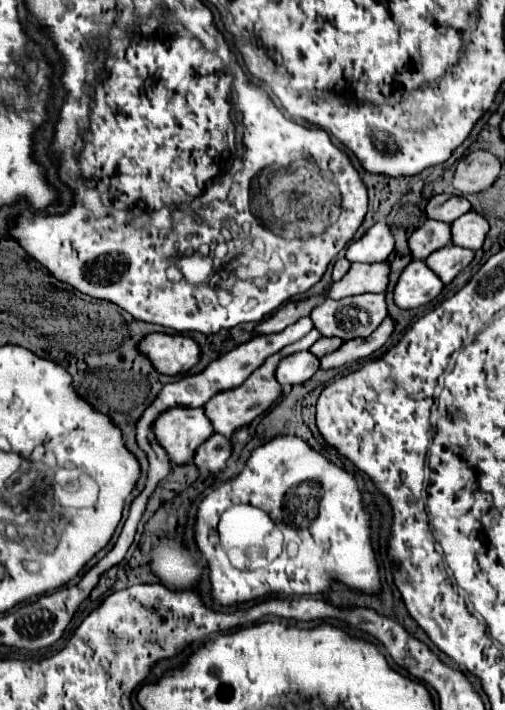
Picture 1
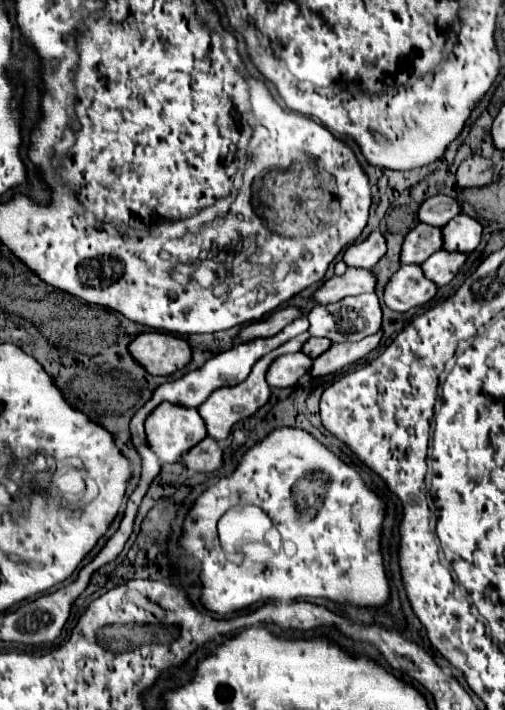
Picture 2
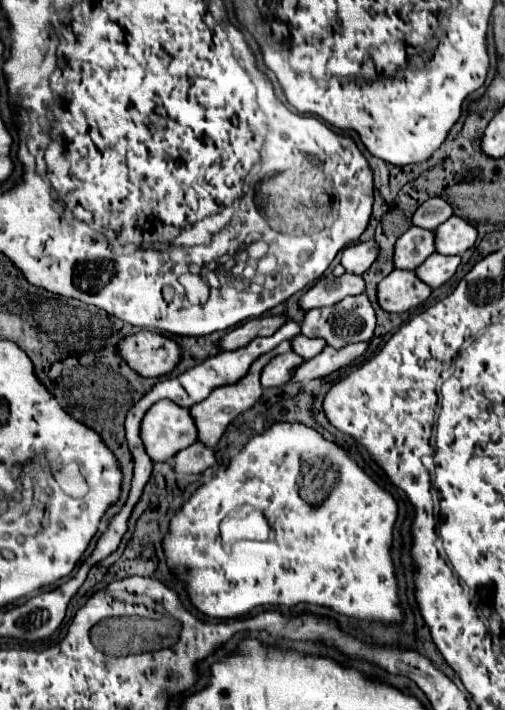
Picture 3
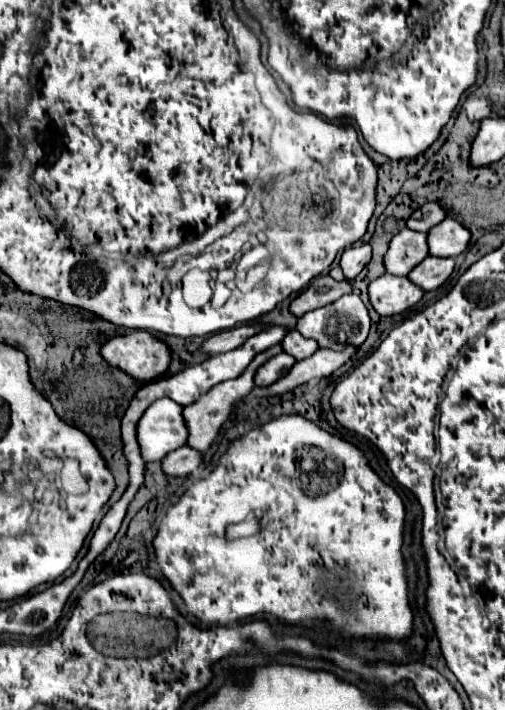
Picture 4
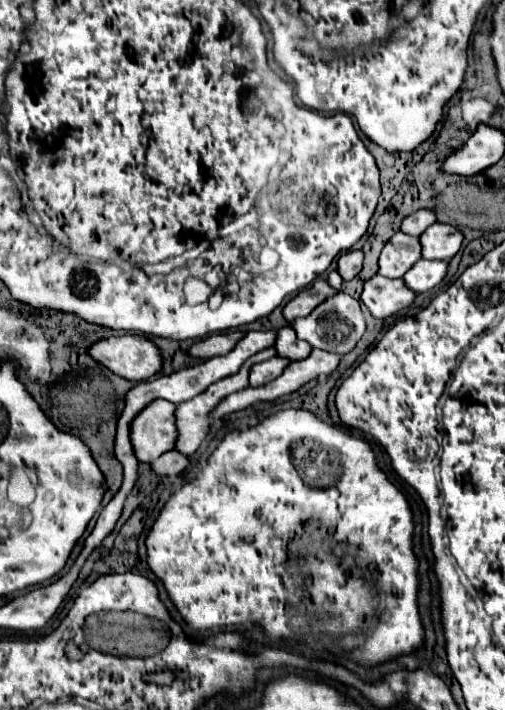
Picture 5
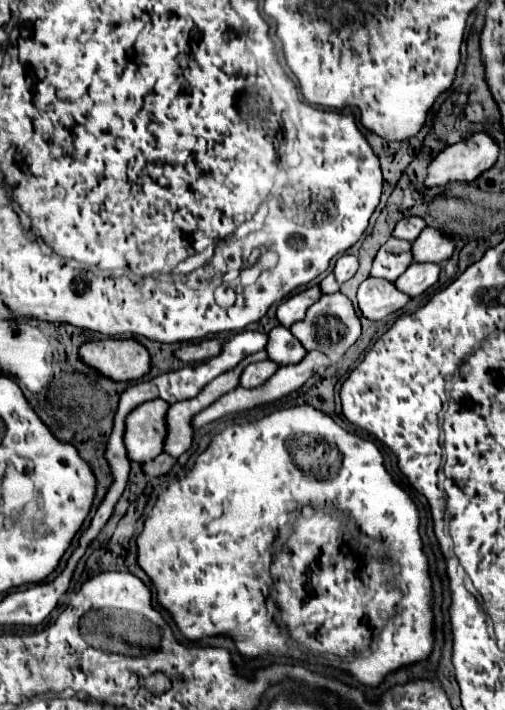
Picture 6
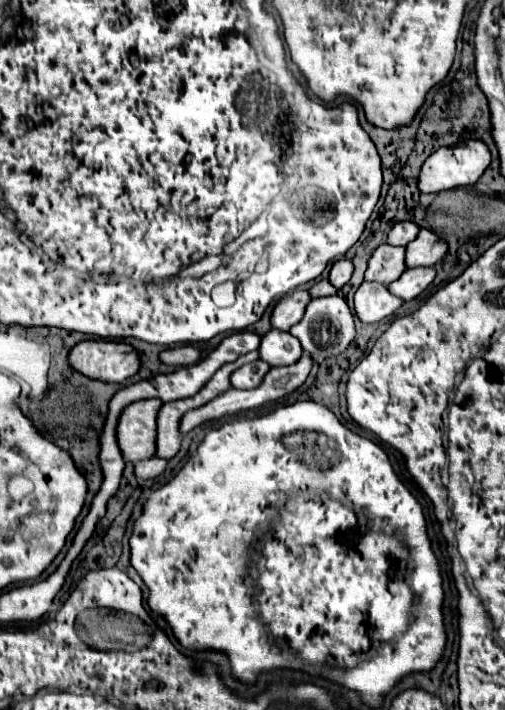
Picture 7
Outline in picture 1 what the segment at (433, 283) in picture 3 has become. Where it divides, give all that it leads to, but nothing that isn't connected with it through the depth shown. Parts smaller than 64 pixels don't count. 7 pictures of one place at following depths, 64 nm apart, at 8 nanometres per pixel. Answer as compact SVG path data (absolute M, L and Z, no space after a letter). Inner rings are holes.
M450 244L448 248L440 248L432 252L424 262L444 284L450 284L458 276L458 272L472 262L472 258L474 258L472 250Z

